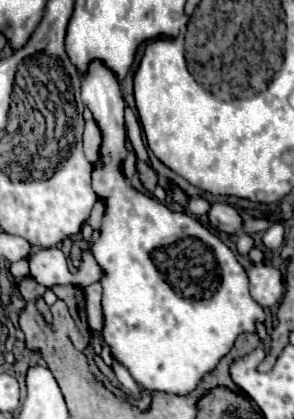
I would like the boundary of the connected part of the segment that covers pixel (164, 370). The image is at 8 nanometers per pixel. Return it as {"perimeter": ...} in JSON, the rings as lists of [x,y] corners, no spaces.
{"perimeter":[[[93,61],[87,69],[87,75],[83,77],[81,81],[81,99],[85,103],[85,107],[91,109],[93,113],[93,119],[101,131],[101,145],[99,145],[99,165],[93,165],[93,173],[91,173],[91,183],[93,183],[93,189],[97,193],[97,199],[105,203],[105,213],[103,213],[103,221],[101,221],[101,231],[99,231],[99,239],[97,243],[93,245],[93,255],[97,259],[97,265],[101,267],[101,285],[103,285],[103,297],[101,297],[101,307],[103,307],[103,329],[101,329],[101,335],[103,335],[103,341],[105,345],[111,349],[111,357],[115,361],[119,361],[129,373],[131,377],[141,385],[145,387],[147,391],[161,391],[161,393],[167,393],[167,395],[189,395],[191,391],[195,391],[195,387],[199,385],[199,381],[203,379],[205,373],[213,371],[217,367],[217,363],[231,351],[235,339],[239,337],[239,333],[255,333],[255,323],[263,323],[265,321],[265,311],[263,307],[259,307],[251,295],[249,295],[249,279],[247,279],[247,271],[245,267],[237,261],[235,253],[217,237],[213,235],[205,225],[201,225],[197,219],[189,217],[187,213],[175,213],[171,211],[169,207],[165,207],[163,203],[159,203],[155,197],[147,195],[147,193],[141,193],[137,189],[131,187],[129,179],[125,177],[121,165],[127,157],[127,131],[125,131],[125,121],[123,121],[123,107],[125,107],[125,101],[121,97],[121,85],[117,81],[117,77],[101,63],[101,61]]]}

